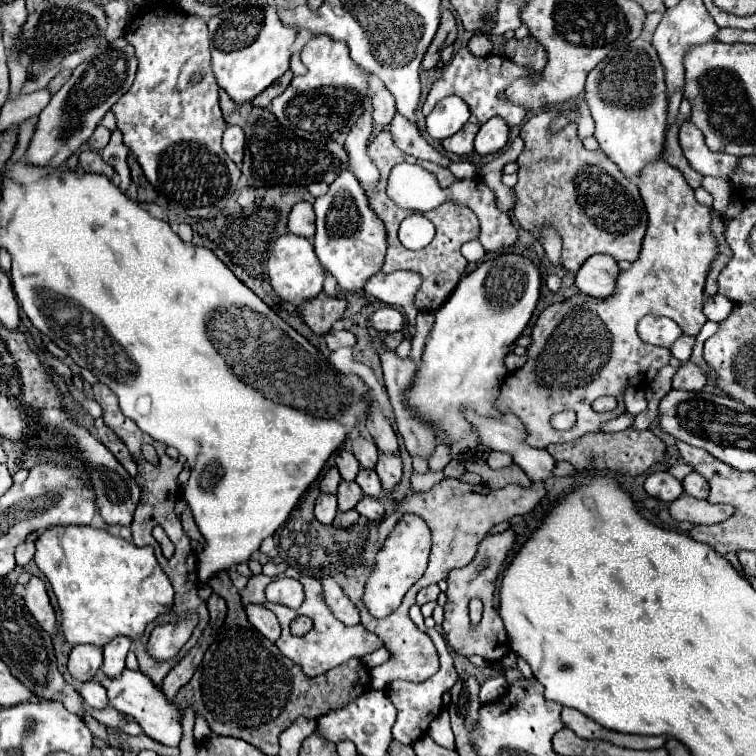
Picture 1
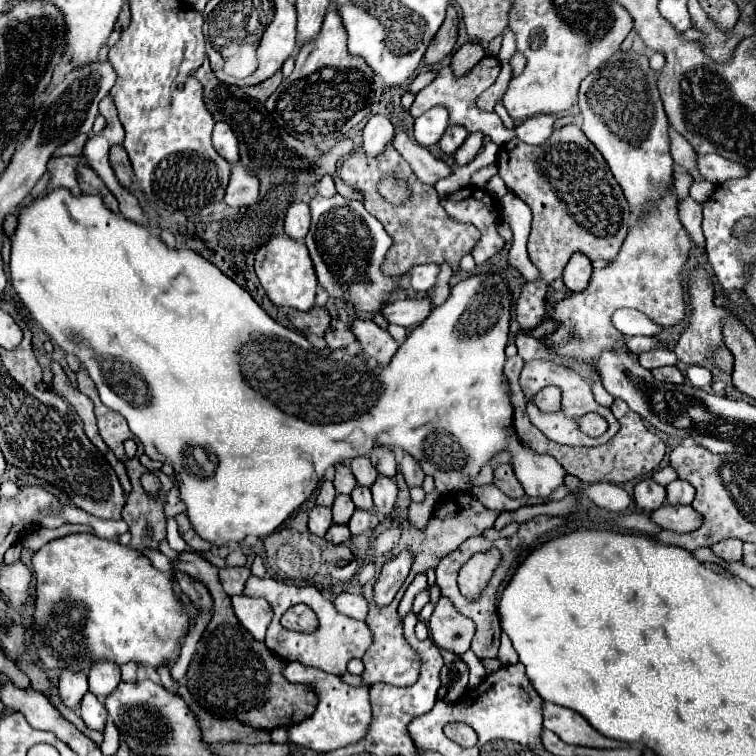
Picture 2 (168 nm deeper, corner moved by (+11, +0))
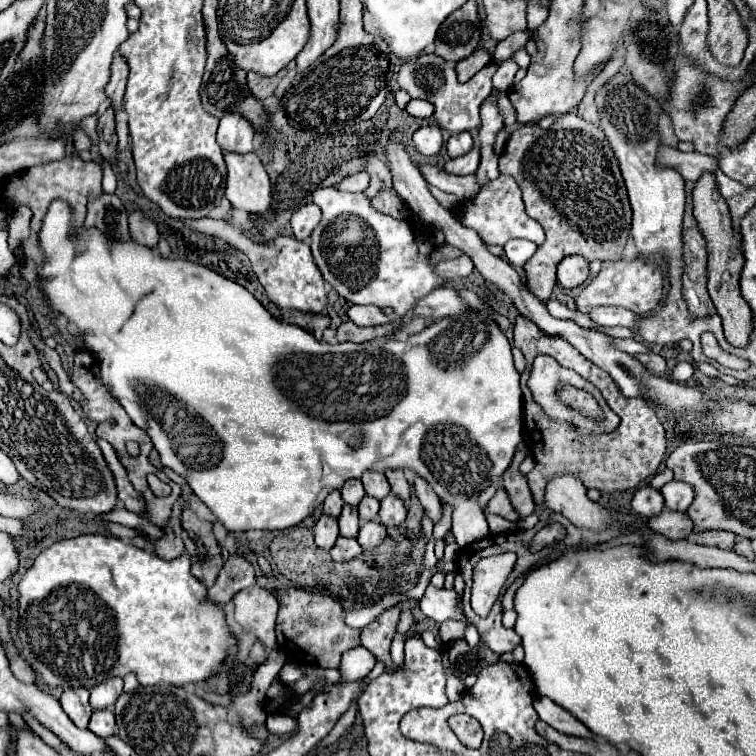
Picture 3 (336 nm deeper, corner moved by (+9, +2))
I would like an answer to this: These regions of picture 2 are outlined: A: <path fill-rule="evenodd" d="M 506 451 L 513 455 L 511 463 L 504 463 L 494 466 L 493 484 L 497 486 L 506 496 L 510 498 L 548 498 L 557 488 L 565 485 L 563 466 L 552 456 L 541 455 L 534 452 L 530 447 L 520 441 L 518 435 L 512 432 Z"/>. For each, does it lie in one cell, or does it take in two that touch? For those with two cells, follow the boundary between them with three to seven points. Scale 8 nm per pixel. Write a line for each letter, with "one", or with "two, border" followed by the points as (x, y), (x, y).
A: two, border (511, 463), (513, 471), (526, 495)

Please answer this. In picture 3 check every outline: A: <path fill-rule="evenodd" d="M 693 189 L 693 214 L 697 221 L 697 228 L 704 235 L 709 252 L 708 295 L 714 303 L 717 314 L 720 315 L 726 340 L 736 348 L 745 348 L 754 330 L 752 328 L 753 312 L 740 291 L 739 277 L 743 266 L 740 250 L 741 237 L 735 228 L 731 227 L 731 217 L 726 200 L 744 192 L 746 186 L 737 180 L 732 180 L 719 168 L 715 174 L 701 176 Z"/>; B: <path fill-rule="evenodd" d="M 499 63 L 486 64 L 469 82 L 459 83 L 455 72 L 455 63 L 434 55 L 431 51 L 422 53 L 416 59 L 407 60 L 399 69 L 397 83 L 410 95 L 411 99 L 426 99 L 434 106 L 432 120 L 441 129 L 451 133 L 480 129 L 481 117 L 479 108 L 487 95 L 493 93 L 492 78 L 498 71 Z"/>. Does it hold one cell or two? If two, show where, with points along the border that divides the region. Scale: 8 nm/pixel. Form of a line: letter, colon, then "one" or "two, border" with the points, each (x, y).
A: two, border (714, 174), (716, 189), (725, 200)
B: one

